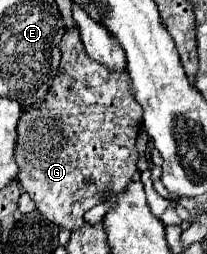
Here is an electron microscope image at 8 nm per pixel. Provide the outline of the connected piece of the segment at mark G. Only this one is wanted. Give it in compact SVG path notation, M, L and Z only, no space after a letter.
M68 29L62 37L62 65L42 105L24 109L18 123L16 161L20 167L18 183L34 199L36 209L54 225L74 231L84 225L84 213L102 203L106 193L118 195L136 171L136 137L142 125L142 109L133 96L126 71L113 71L86 57L78 29Z

